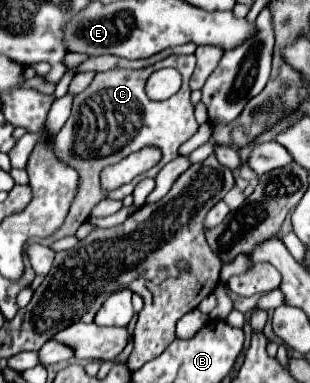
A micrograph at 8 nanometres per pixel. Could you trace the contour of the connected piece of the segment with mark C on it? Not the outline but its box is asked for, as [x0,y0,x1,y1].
[45,56,197,246]

